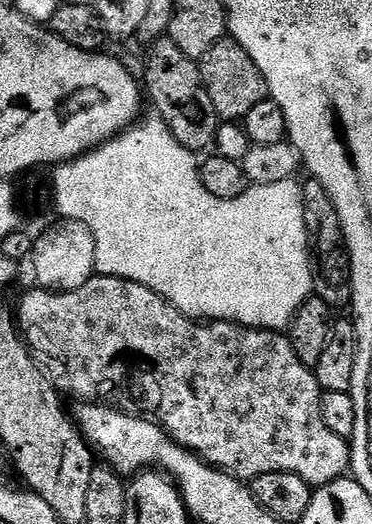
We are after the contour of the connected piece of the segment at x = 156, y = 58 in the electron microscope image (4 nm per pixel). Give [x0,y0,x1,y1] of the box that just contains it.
[143,39,219,151]

